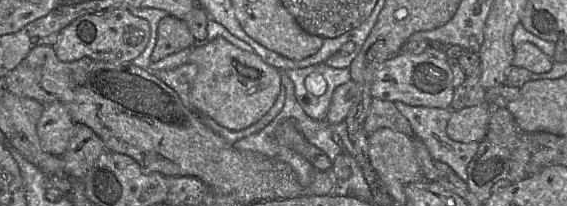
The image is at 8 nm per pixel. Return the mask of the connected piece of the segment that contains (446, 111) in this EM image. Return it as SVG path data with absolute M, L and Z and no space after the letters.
M396 101L394 104L410 122L414 137L418 138L426 145L432 157L449 165L461 179L467 182L467 168L470 161L477 153L480 142L462 143L454 141L448 136L447 125L453 110L450 108L412 106L400 101Z

